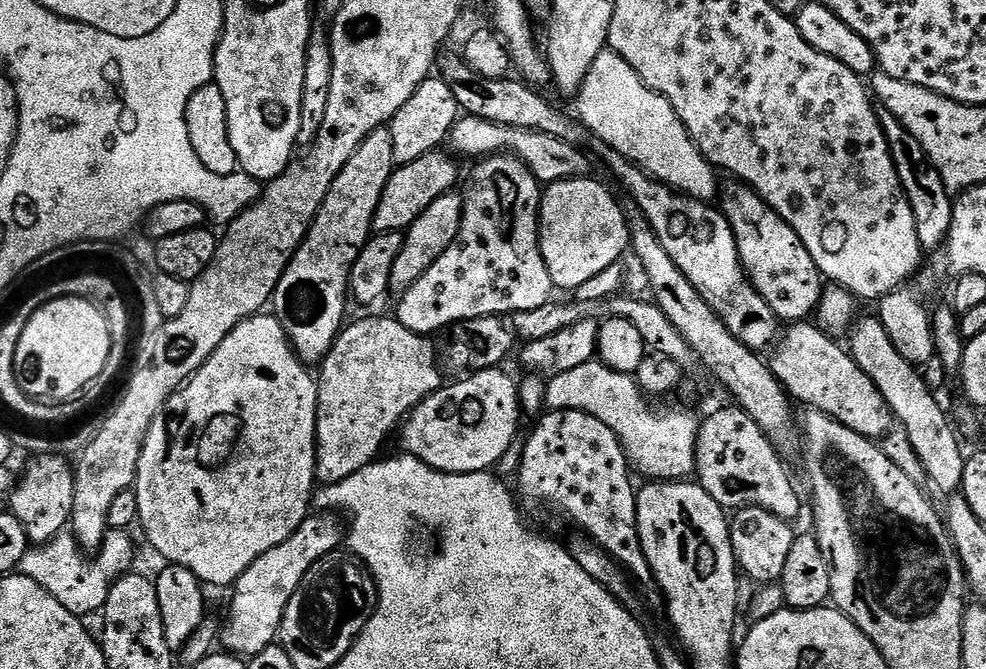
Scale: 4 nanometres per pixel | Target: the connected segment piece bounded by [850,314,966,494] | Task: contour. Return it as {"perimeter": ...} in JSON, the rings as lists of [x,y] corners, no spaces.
{"perimeter":[[[872,314],[862,320],[850,332],[852,357],[874,382],[874,386],[882,394],[888,411],[899,423],[900,420],[904,423],[908,444],[916,451],[925,474],[936,483],[937,490],[944,492],[943,494],[959,493],[966,452],[960,449],[961,437],[954,429],[949,413],[947,416],[943,406],[936,401],[937,393],[929,388],[921,369],[917,365],[906,362],[906,358],[902,358],[902,354],[894,350],[894,342],[890,342],[890,334],[886,334],[886,330],[880,325],[879,315]]]}

